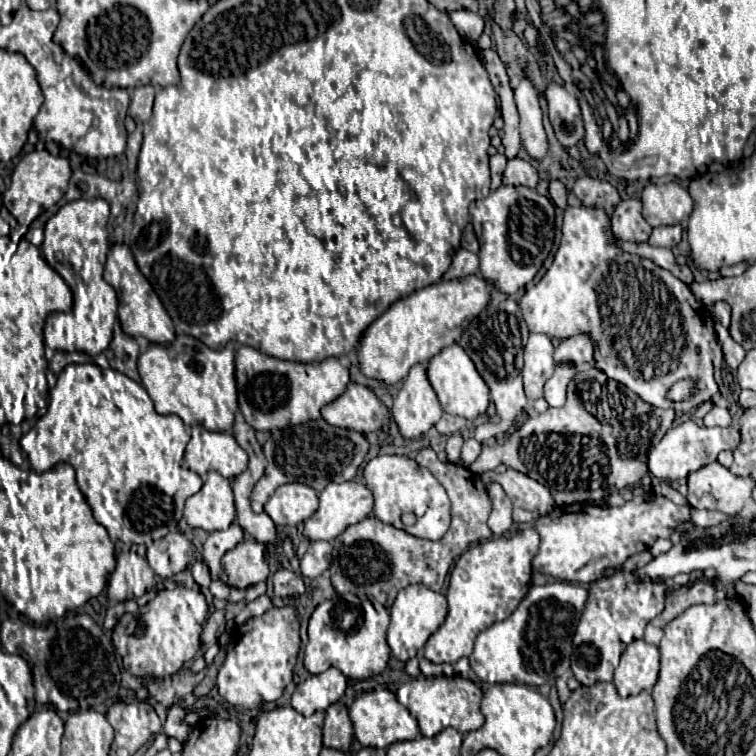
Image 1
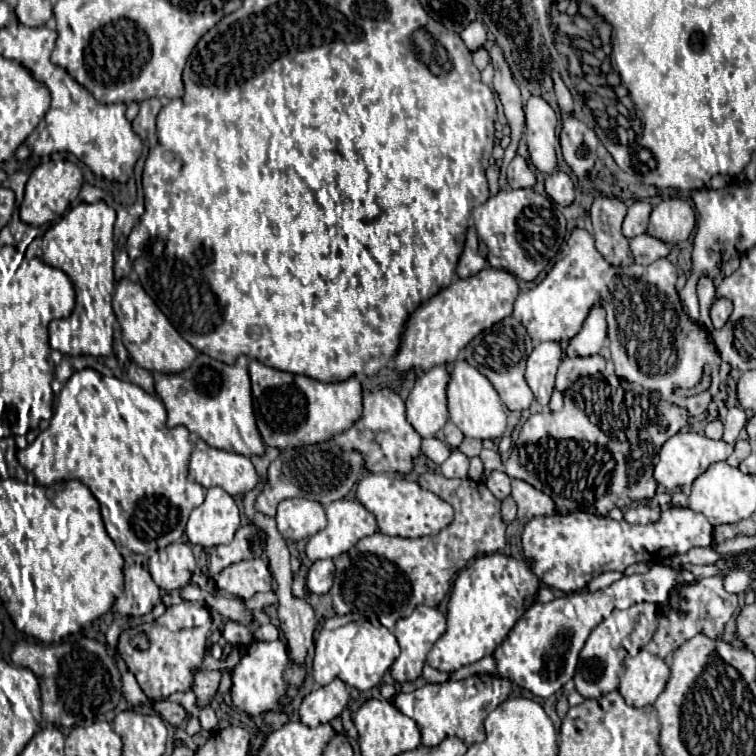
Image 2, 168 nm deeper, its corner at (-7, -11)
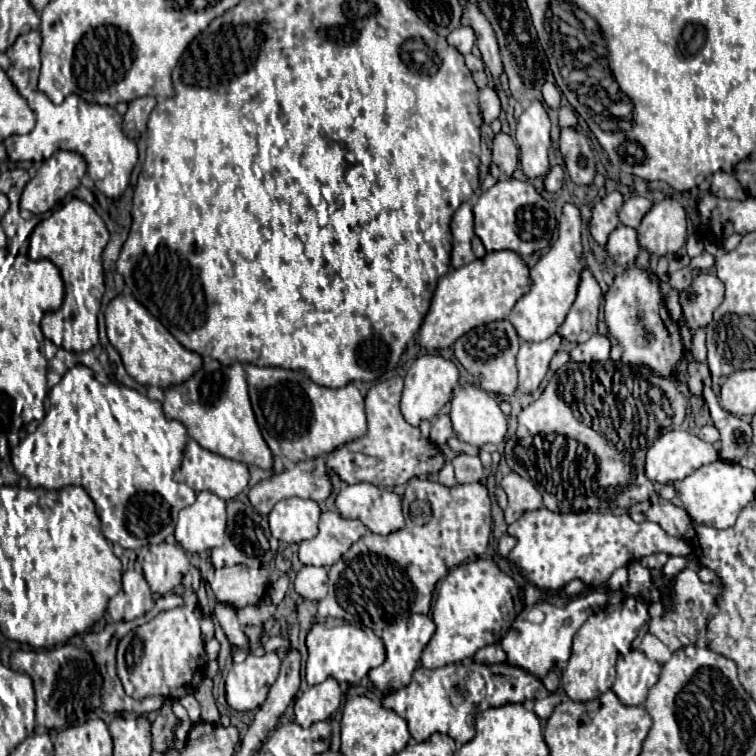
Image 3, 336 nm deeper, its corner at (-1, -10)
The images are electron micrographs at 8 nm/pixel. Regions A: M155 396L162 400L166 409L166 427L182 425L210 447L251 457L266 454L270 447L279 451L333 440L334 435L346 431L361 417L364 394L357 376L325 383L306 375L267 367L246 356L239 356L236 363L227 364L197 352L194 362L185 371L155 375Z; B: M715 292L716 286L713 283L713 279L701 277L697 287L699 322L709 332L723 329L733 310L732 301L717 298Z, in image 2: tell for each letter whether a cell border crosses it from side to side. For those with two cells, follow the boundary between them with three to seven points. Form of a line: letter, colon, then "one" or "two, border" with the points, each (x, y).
A: two, border (249, 360), (247, 370), (250, 379), (253, 415), (257, 431), (266, 449)
B: two, border (716, 297), (708, 312), (711, 324), (715, 329)

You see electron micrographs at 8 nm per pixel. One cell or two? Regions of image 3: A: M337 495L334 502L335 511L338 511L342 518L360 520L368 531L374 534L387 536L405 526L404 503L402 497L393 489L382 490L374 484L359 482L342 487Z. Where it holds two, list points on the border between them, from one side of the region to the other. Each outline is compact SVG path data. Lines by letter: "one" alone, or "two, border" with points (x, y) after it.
A: one

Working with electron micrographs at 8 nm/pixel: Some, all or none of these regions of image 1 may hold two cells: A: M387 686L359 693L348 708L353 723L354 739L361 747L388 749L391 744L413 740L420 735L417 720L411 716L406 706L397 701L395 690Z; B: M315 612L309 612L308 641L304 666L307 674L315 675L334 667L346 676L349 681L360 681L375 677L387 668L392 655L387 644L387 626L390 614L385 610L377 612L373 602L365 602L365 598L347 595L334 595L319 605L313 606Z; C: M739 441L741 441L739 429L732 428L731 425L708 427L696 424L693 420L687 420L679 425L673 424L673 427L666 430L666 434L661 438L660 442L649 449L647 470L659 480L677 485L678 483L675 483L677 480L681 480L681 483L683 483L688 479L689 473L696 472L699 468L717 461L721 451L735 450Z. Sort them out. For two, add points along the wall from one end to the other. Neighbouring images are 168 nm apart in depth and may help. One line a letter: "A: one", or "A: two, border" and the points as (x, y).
A: one
B: one
C: one

